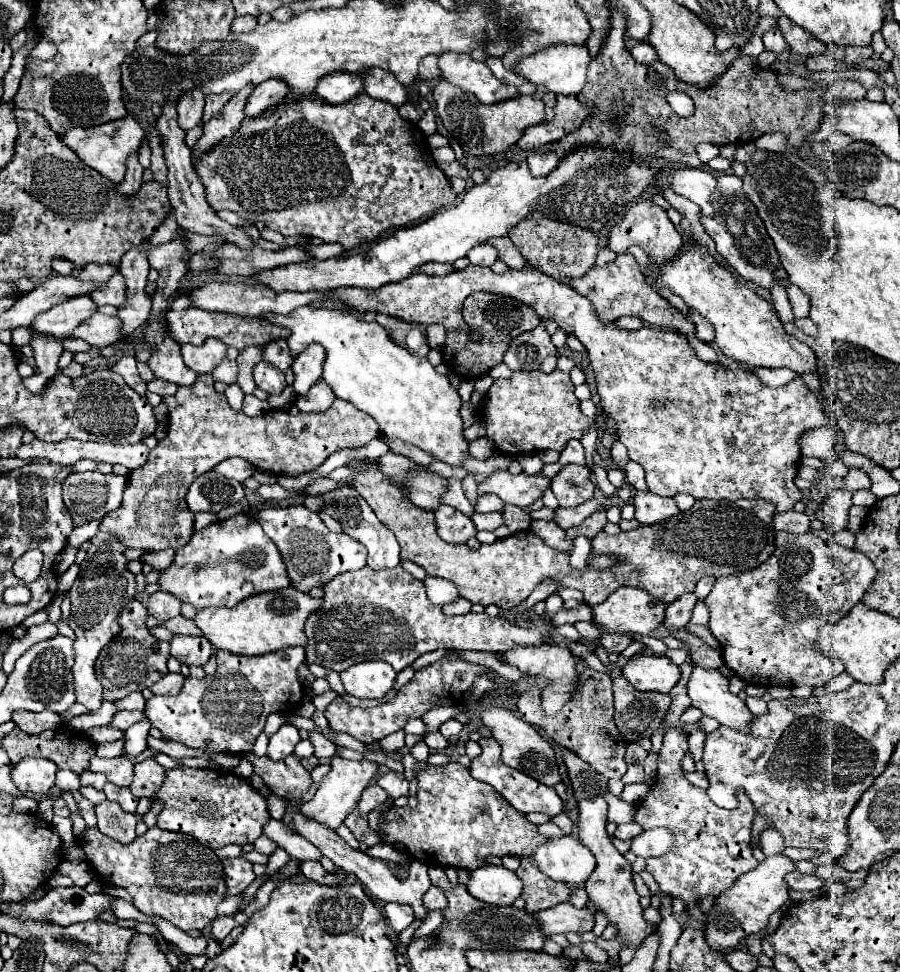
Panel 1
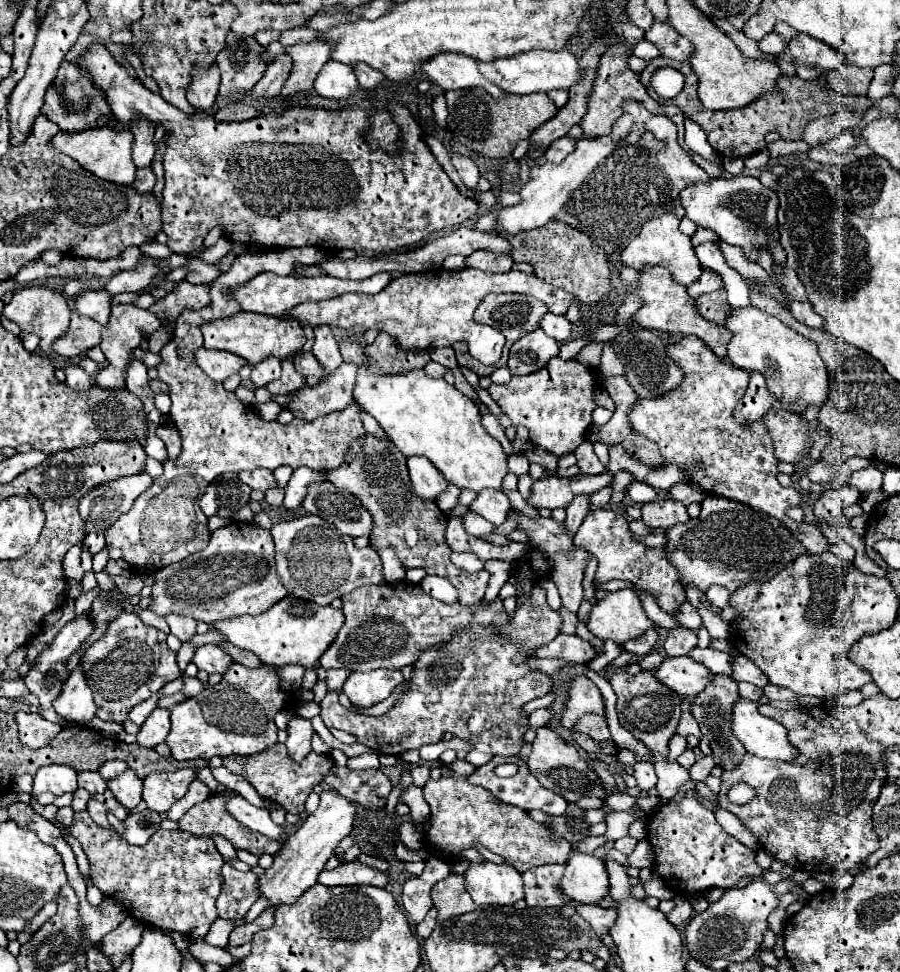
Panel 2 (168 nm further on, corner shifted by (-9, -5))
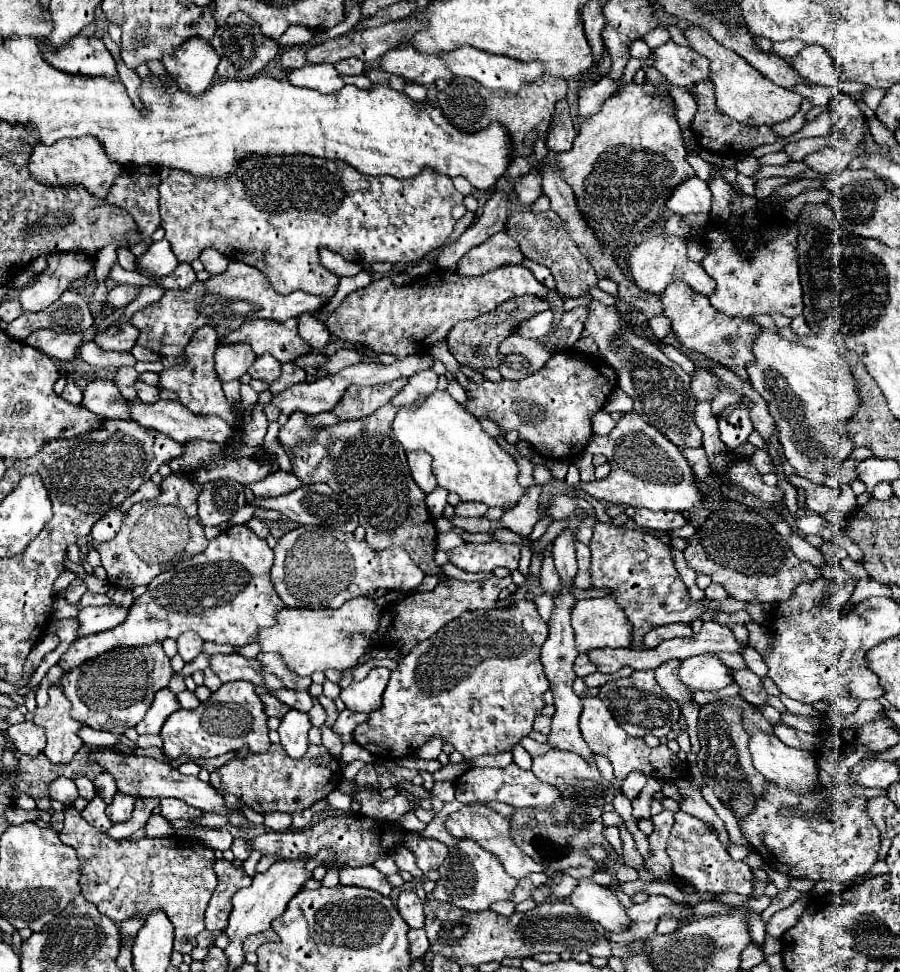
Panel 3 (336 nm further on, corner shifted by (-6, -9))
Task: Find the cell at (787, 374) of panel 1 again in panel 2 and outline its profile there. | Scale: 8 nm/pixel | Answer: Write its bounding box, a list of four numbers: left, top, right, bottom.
[733,373,777,423]

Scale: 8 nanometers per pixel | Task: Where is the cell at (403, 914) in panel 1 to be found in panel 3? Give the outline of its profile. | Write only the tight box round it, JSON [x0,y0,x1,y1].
[398,889,424,927]

